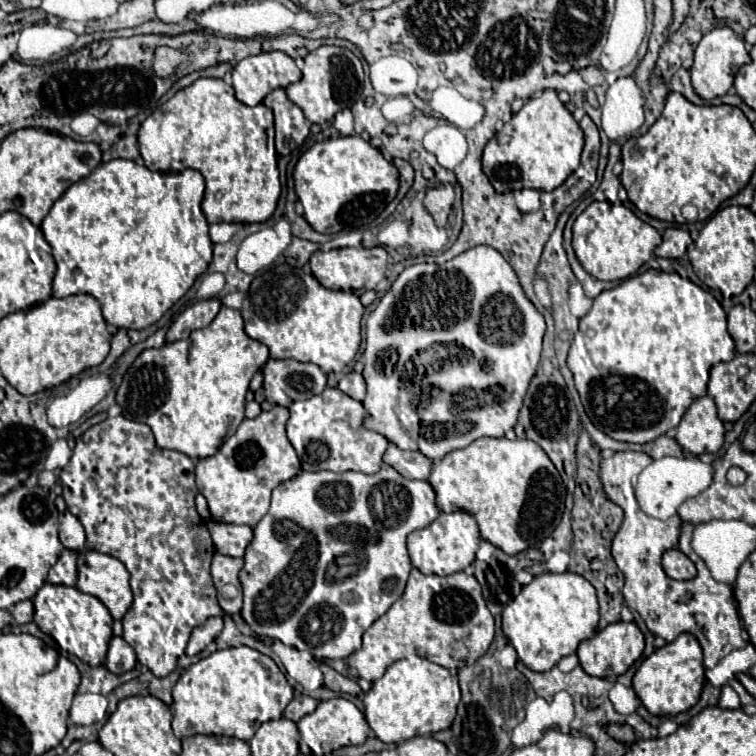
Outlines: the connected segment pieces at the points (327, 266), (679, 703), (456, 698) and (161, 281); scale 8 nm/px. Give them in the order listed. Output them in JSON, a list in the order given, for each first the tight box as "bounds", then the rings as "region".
[{"bounds":[309,246,389,294],"region":[[[375,246],[375,248],[339,248],[339,250],[317,250],[309,264],[311,264],[311,272],[313,276],[331,290],[343,290],[343,292],[355,292],[355,294],[363,294],[367,290],[373,290],[383,278],[385,278],[385,270],[387,270],[387,260],[389,254],[383,246]]]},{"bounds":[633,634,705,716],"region":[[[681,634],[671,644],[655,650],[633,676],[633,690],[637,692],[641,704],[653,716],[677,716],[697,704],[701,688],[705,684],[703,652],[693,634]]]},{"bounds":[363,656,461,744],"region":[[[409,656],[403,660],[393,662],[383,678],[375,680],[371,684],[371,690],[363,698],[365,706],[365,718],[375,732],[375,736],[385,742],[385,744],[397,744],[403,740],[409,740],[413,736],[423,736],[423,734],[435,734],[439,730],[447,730],[456,716],[457,706],[461,700],[461,690],[457,675],[439,664],[429,662],[427,658],[421,656]]]},{"bounds":[41,158,213,330],"region":[[[121,158],[99,164],[85,180],[65,190],[41,224],[57,262],[53,296],[91,294],[99,300],[103,318],[117,328],[141,330],[155,324],[211,262],[213,242],[209,238],[209,224],[201,212],[203,192],[205,180],[197,170],[151,172],[143,164]]]}]

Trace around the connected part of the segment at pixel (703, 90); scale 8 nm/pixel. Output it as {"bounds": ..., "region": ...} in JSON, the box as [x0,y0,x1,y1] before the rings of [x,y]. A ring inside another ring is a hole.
{"bounds":[691,28,749,100],"region":[[[713,28],[711,32],[707,32],[701,42],[695,48],[695,60],[691,66],[691,82],[695,92],[703,98],[703,100],[711,100],[717,96],[723,96],[731,86],[733,86],[733,78],[737,74],[737,70],[743,64],[749,64],[749,52],[743,46],[743,40],[731,30],[731,28]]]}

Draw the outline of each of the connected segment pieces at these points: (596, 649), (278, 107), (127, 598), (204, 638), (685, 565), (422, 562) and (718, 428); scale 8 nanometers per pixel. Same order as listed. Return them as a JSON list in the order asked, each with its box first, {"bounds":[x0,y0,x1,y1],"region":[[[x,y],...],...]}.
[{"bounds":[577,622,645,678],"region":[[[615,622],[599,630],[593,638],[581,642],[577,648],[577,656],[579,656],[581,668],[589,676],[609,678],[609,676],[623,674],[643,654],[643,648],[645,648],[643,632],[637,628],[635,622]]]},{"bounds":[263,90,311,156],"region":[[[273,90],[263,100],[275,114],[275,148],[279,156],[289,156],[301,150],[303,140],[309,134],[311,122],[303,116],[301,108],[293,104],[285,90]]]},{"bounds":[77,550,133,620],"region":[[[85,550],[77,556],[77,588],[99,598],[115,620],[121,620],[133,602],[125,564],[95,550]]]},{"bounds":[185,618,223,656],"region":[[[207,618],[201,626],[197,626],[193,632],[191,632],[191,640],[185,648],[185,654],[187,656],[195,656],[199,652],[205,650],[205,646],[209,646],[217,634],[223,630],[223,618]]]},{"bounds":[663,548,695,580],"region":[[[677,548],[663,554],[663,568],[665,574],[673,580],[691,580],[695,578],[695,564]]]},{"bounds":[407,510,481,576],"region":[[[457,510],[451,514],[439,512],[433,524],[421,530],[415,530],[407,536],[407,548],[409,548],[413,568],[417,568],[423,574],[437,574],[437,576],[449,576],[465,570],[475,560],[479,542],[481,542],[481,536],[479,536],[477,522],[471,514],[463,510]]]},{"bounds":[675,396,725,456],"region":[[[709,396],[693,400],[677,426],[675,440],[683,450],[697,456],[705,452],[717,452],[723,446],[725,428],[717,416],[715,402]]]}]

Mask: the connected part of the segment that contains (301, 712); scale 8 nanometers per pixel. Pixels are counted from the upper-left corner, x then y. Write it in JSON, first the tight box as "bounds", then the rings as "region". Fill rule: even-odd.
{"bounds":[283,694,319,722],"region":[[[297,694],[297,696],[287,704],[283,716],[289,718],[289,720],[293,720],[293,722],[299,722],[303,716],[311,714],[311,712],[317,708],[317,704],[319,704],[319,702],[317,702],[315,698],[305,696],[305,694]]]}

